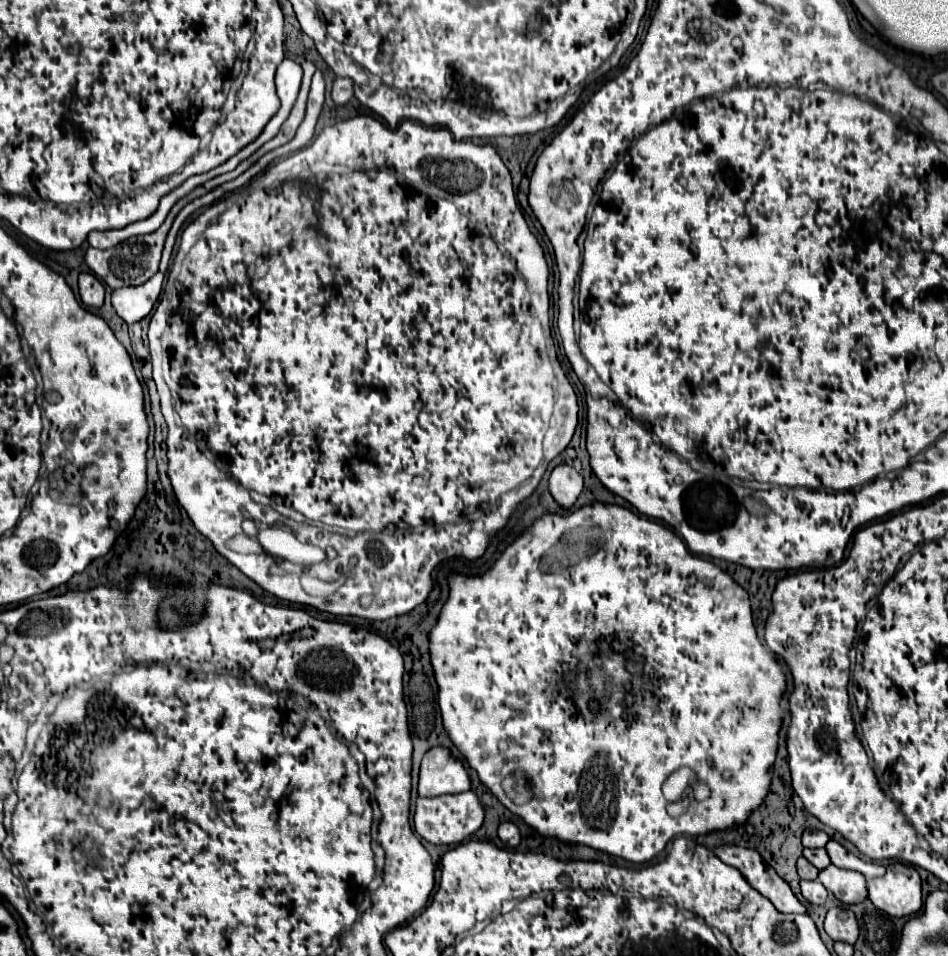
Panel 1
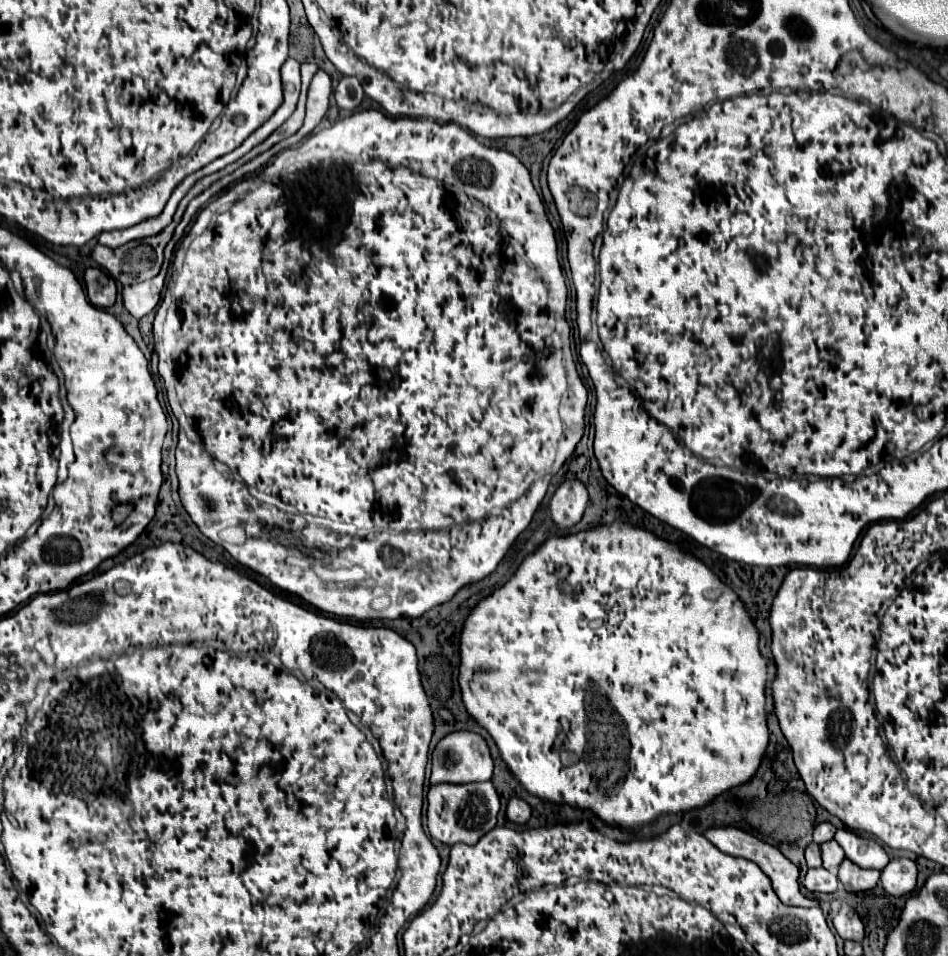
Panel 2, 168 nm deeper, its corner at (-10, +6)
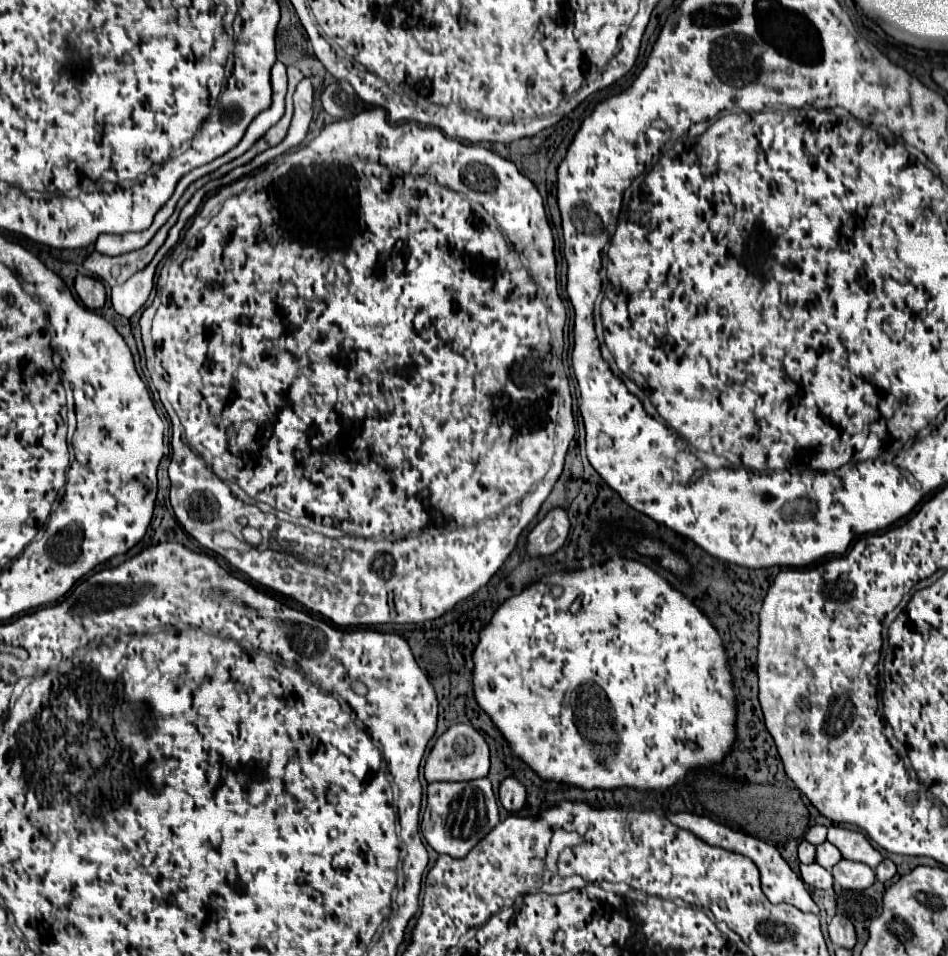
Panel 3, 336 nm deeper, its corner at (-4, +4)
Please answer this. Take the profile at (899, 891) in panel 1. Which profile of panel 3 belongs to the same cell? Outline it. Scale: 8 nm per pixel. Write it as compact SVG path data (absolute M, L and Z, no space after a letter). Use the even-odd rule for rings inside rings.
M883 859L883 861L879 863L879 867L875 869L875 873L877 873L877 879L879 879L881 883L885 883L885 881L889 881L889 879L895 875L895 863L889 861L889 859Z

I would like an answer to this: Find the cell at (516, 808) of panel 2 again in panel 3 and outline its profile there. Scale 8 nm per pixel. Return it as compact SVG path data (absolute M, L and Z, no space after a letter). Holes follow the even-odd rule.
M505 777L499 787L499 801L509 811L515 813L525 805L525 787L515 777Z

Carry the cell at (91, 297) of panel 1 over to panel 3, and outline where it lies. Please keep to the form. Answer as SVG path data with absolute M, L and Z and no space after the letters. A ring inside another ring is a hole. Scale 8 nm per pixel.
M77 275L75 277L75 291L77 291L81 303L91 311L101 309L105 305L105 287L97 277Z

